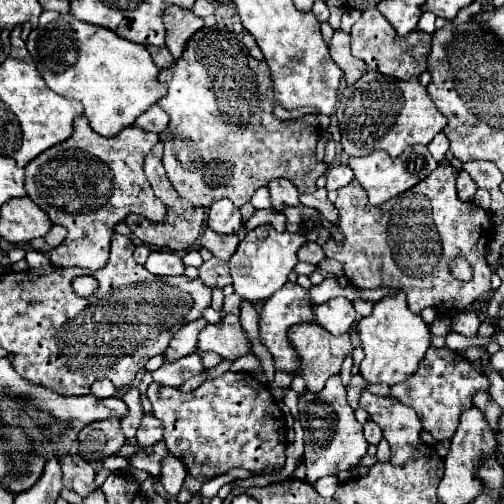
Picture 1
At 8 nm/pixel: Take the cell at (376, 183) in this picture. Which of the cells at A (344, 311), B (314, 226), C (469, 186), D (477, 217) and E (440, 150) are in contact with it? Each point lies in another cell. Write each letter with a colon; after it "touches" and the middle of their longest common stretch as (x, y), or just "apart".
A: apart
B: apart
C: apart
D: touches (392, 196)
E: touches (431, 155)

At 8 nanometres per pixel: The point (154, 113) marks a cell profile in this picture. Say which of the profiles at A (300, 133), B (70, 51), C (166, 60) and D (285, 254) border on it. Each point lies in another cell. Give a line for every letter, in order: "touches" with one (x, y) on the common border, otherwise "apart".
A: touches (166, 113)
B: touches (143, 111)
C: apart
D: apart

